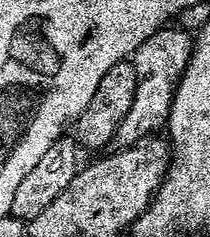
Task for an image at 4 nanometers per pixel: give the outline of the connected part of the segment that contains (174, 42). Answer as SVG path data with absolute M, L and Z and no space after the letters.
M164 26L156 30L136 50L133 57L137 74L137 90L133 94L133 106L129 106L129 114L125 114L121 126L117 126L114 143L119 148L128 148L137 142L148 139L152 134L164 127L169 118L169 110L173 102L175 87L179 84L181 74L191 57L193 36L178 26Z

